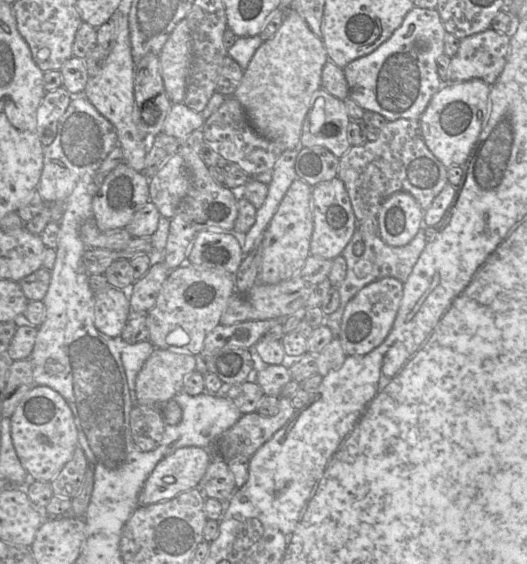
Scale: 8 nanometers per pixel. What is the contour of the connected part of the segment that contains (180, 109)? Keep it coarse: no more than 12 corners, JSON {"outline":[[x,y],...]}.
{"outline":[[182,103],[171,105],[163,132],[184,142],[201,129],[203,116]]}

